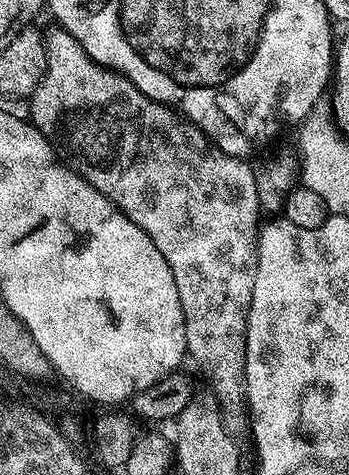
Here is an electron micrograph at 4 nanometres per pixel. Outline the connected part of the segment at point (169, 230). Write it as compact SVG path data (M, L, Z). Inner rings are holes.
M53 28L47 31L44 39L46 44L46 60L48 67L44 73L44 79L40 82L35 93L30 99L30 121L32 125L37 126L52 143L53 147L62 149L68 153L67 161L77 174L82 175L87 182L98 192L102 192L107 198L115 204L118 209L124 213L166 256L166 264L170 264L170 272L174 272L174 284L178 288L178 300L182 300L182 316L186 324L186 340L188 341L188 354L198 365L204 369L204 374L208 377L211 393L216 395L220 401L220 410L224 413L224 423L226 428L233 432L247 429L247 411L246 399L244 396L244 372L246 370L246 324L248 323L248 309L250 300L254 296L254 276L256 275L256 236L262 225L262 207L260 197L258 196L258 184L256 183L256 172L245 159L234 158L222 152L216 147L202 131L196 127L193 122L181 116L170 106L163 106L160 102L155 102L146 97L134 84L130 84L128 79L113 70L105 70L103 66L97 65L90 55L70 36L70 32L59 28Z

